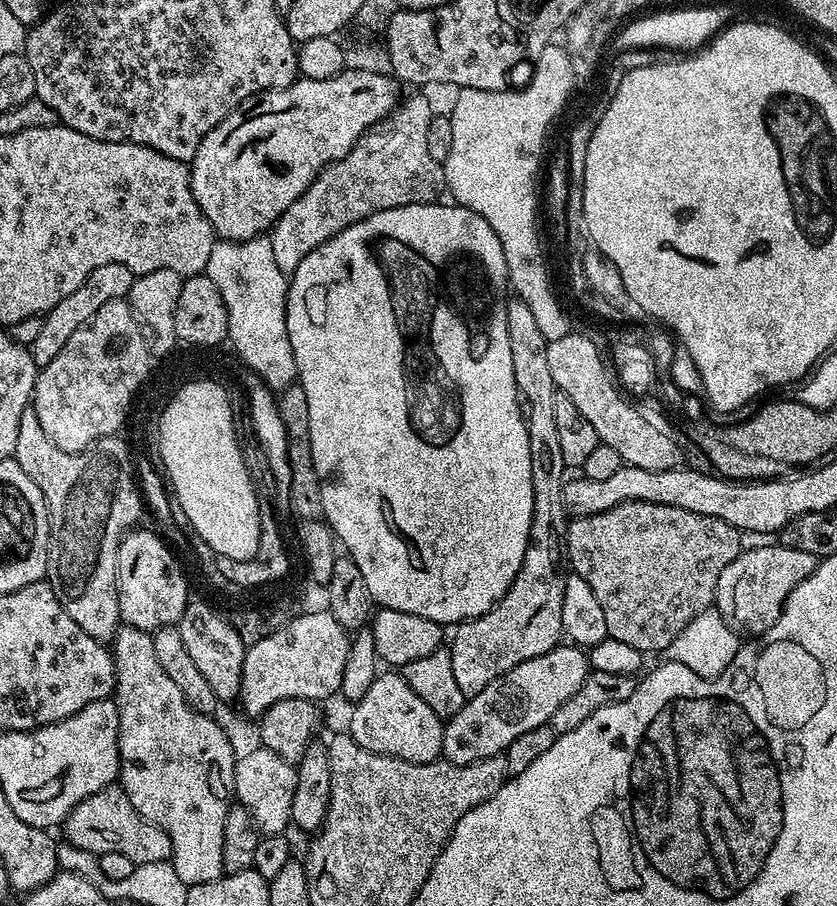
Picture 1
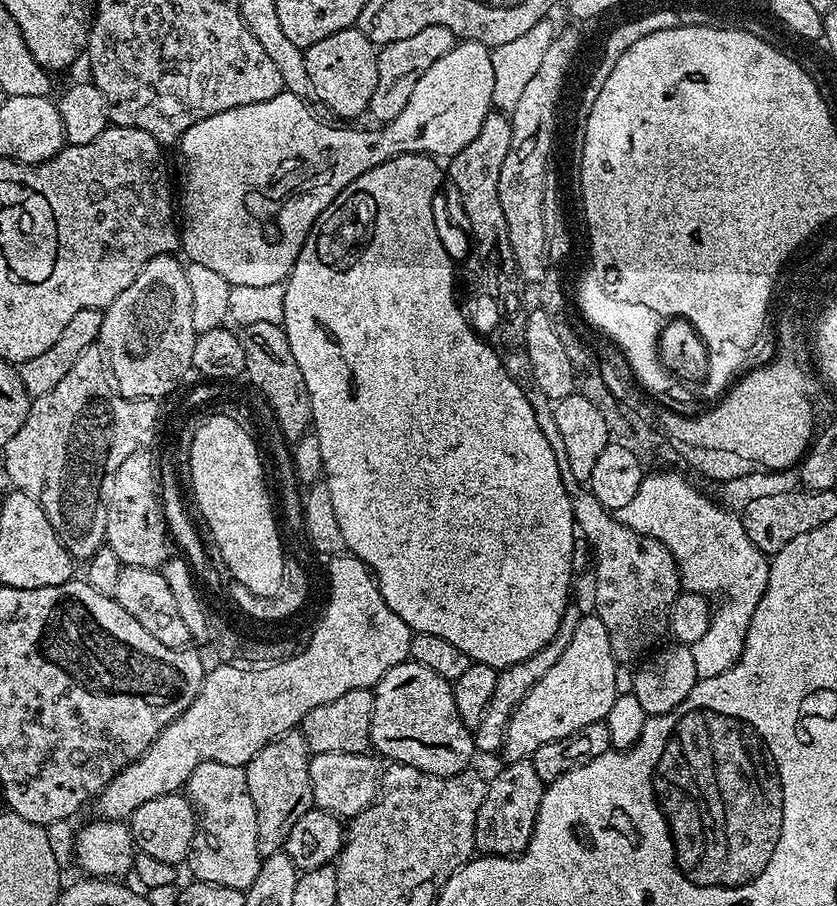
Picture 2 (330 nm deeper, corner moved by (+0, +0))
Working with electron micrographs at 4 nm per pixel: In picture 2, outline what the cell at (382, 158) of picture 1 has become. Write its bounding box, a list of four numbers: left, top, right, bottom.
[370,26,458,122]

